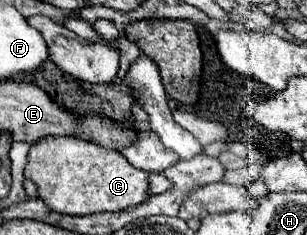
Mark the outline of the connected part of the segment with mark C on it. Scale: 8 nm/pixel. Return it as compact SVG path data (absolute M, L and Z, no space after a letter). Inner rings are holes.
M49 136L33 142L23 174L37 186L37 196L47 204L47 208L59 214L87 216L97 212L123 212L149 198L149 172L131 166L121 152L73 136Z

